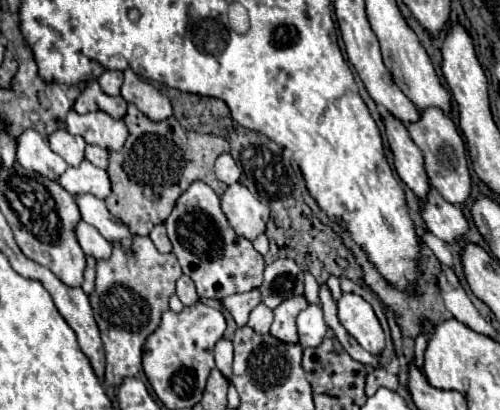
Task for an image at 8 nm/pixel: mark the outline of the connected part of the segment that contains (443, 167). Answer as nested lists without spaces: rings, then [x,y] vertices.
[[[425,108],[419,110],[419,120],[405,124],[409,130],[409,136],[423,152],[425,158],[425,172],[429,176],[429,182],[433,188],[439,190],[439,194],[451,202],[451,204],[463,204],[469,198],[471,192],[471,178],[467,170],[467,156],[465,156],[465,144],[451,122],[449,116],[443,114],[441,108]]]

